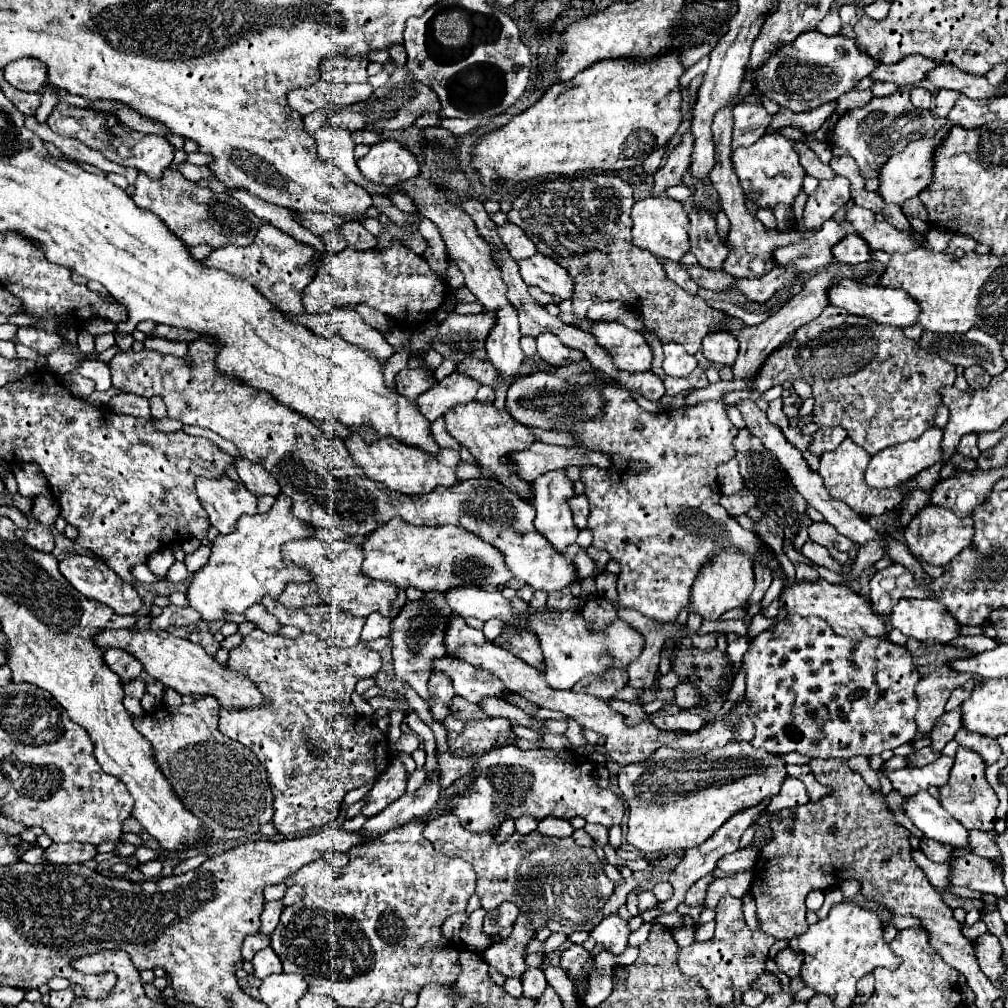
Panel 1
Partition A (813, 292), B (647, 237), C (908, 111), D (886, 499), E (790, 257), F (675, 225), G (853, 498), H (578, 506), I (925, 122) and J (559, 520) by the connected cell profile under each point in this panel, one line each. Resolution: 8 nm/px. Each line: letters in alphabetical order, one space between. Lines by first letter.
A
B F
C I
D G
E
H
J

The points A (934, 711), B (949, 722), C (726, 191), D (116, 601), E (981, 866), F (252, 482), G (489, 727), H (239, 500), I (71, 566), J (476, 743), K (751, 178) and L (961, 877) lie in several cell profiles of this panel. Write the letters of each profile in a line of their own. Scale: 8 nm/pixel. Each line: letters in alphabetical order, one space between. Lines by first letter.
A
B
C
D I
E L
F
G J
H
K

